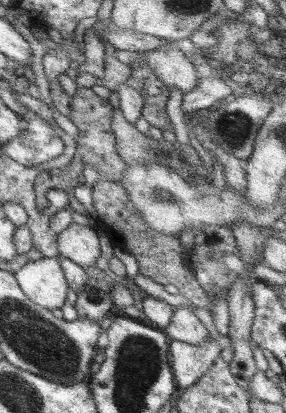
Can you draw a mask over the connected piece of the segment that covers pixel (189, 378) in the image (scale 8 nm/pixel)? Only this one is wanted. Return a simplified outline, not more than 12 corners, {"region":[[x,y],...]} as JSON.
{"region":[[210,337],[168,343],[176,385],[186,389],[220,357]]}

